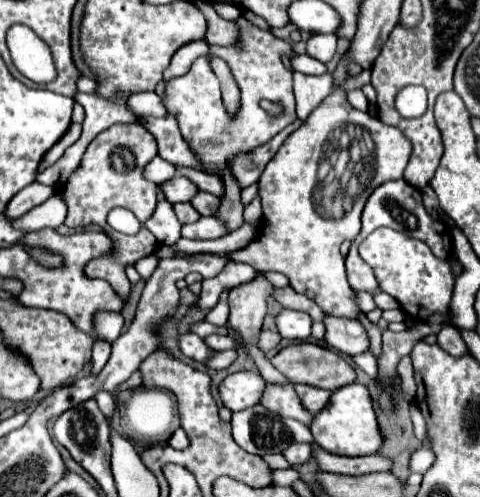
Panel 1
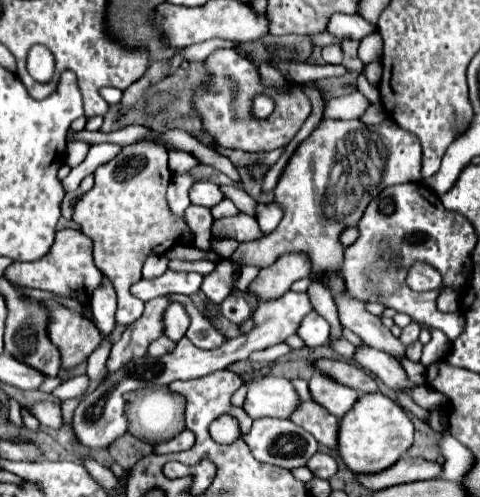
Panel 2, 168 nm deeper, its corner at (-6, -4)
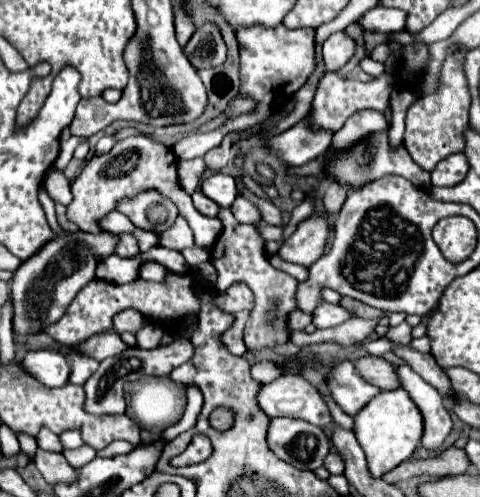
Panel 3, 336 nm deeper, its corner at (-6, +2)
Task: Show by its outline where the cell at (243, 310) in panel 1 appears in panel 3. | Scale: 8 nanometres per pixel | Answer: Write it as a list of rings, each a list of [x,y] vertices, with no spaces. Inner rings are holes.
[[[308,218],[296,228],[290,240],[282,244],[278,254],[284,262],[310,268],[310,264],[314,264],[322,256],[326,236],[328,236],[326,218]]]

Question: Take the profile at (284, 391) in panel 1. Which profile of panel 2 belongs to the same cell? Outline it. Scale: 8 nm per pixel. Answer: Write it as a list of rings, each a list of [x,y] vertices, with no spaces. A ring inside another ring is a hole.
[[[302,402],[298,410],[292,414],[292,418],[298,426],[308,430],[320,444],[324,444],[330,450],[336,450],[338,442],[338,426],[340,418],[334,418],[326,408],[322,408],[316,402]]]

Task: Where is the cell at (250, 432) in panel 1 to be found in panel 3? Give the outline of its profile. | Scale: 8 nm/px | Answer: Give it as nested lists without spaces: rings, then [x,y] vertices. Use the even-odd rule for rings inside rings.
[[[284,416],[270,418],[266,444],[280,460],[300,470],[316,470],[330,450],[330,440],[322,428]]]

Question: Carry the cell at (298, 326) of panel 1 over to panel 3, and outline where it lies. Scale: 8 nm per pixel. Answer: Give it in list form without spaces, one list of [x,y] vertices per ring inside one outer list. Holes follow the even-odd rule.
[[[322,302],[314,312],[312,312],[312,322],[316,328],[332,328],[342,324],[344,320],[348,320],[350,314],[342,308],[342,306],[334,306],[328,302]]]

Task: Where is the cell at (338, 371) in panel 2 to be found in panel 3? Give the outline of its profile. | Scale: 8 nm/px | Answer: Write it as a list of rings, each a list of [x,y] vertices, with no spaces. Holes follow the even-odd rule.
[[[362,356],[354,362],[356,372],[370,384],[374,384],[380,390],[394,390],[398,388],[398,380],[394,376],[394,368],[384,358],[376,356]]]

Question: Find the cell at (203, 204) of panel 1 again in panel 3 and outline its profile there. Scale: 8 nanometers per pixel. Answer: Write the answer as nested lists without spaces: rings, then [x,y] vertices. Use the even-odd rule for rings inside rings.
[[[238,196],[238,198],[234,200],[234,204],[230,206],[230,212],[232,212],[234,218],[236,218],[238,222],[242,222],[242,224],[254,224],[254,222],[260,220],[258,208],[254,208],[254,204],[250,204],[250,202],[248,202],[246,198],[242,198],[242,196]]]

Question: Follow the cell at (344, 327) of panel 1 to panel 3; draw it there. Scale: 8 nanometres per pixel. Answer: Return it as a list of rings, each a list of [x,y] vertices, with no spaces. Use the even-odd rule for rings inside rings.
[[[394,366],[394,372],[398,376],[400,388],[408,392],[408,396],[418,406],[424,418],[422,444],[430,450],[438,448],[452,430],[452,418],[446,410],[444,398],[434,386],[424,382],[410,366]]]

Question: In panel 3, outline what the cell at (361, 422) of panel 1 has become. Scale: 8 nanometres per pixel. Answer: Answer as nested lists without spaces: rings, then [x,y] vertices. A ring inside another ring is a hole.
[[[402,388],[384,390],[354,416],[354,436],[366,454],[368,472],[378,480],[412,456],[422,438],[422,416]]]

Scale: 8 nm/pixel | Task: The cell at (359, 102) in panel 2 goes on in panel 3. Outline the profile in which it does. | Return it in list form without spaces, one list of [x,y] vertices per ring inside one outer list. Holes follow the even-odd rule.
[[[304,118],[290,130],[276,136],[272,140],[272,148],[288,166],[302,166],[318,158],[318,154],[322,154],[330,146],[332,138],[334,138],[332,130],[328,132],[324,128],[314,128]]]

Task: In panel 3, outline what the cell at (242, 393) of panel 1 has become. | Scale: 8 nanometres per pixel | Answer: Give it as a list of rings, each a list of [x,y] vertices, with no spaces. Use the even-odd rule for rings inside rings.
[[[284,374],[270,384],[262,384],[256,402],[272,418],[302,418],[320,428],[332,424],[330,410],[320,398],[318,390],[300,374]]]

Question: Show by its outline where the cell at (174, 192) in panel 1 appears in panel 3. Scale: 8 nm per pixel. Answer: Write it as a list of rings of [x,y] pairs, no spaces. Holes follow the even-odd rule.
[[[220,172],[204,178],[202,184],[200,184],[200,190],[222,208],[228,208],[234,202],[234,198],[238,196],[236,180],[232,176],[220,174]]]

